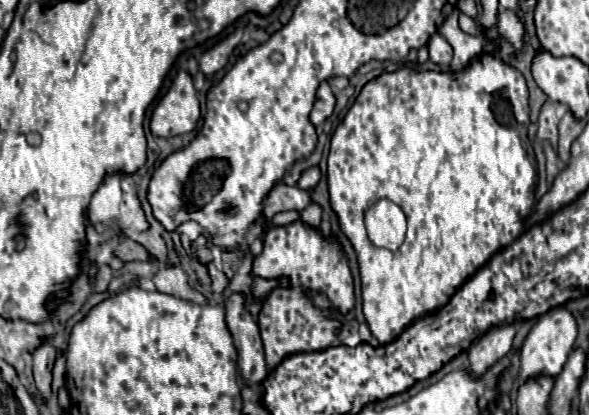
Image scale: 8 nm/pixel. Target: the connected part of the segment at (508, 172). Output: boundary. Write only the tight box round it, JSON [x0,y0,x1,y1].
[328,53,538,345]

